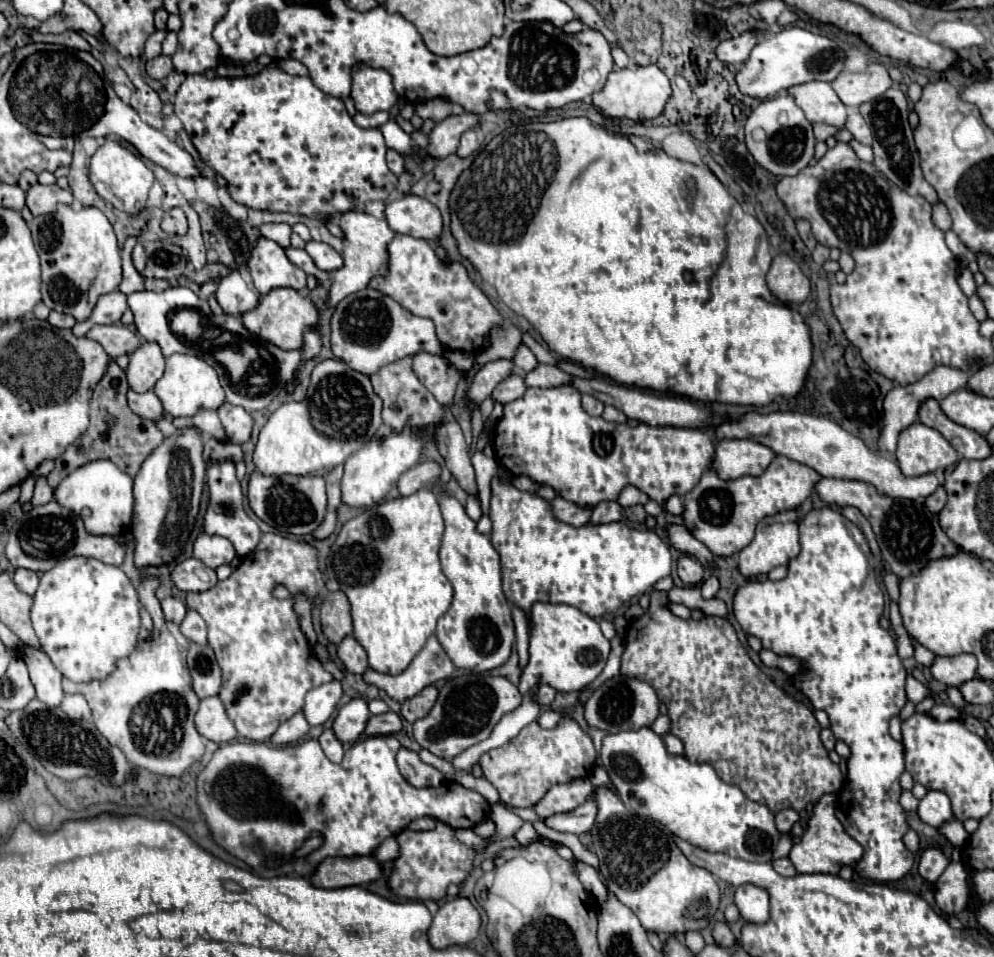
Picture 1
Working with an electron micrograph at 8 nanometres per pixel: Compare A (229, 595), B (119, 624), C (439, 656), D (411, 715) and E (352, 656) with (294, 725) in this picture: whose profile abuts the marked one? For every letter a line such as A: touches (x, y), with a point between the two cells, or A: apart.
A: touches (282, 723)
B: apart
C: apart
D: apart
E: apart

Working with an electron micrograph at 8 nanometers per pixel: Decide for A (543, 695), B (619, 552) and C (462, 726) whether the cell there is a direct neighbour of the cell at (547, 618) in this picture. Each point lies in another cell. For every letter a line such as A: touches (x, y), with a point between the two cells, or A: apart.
A: touches (550, 686)
B: touches (562, 603)
C: touches (518, 689)

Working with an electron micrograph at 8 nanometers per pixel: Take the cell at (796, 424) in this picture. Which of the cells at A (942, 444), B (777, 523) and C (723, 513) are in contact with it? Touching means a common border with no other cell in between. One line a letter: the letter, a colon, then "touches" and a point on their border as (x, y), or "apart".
A: touches (910, 475)
B: apart
C: touches (800, 462)

